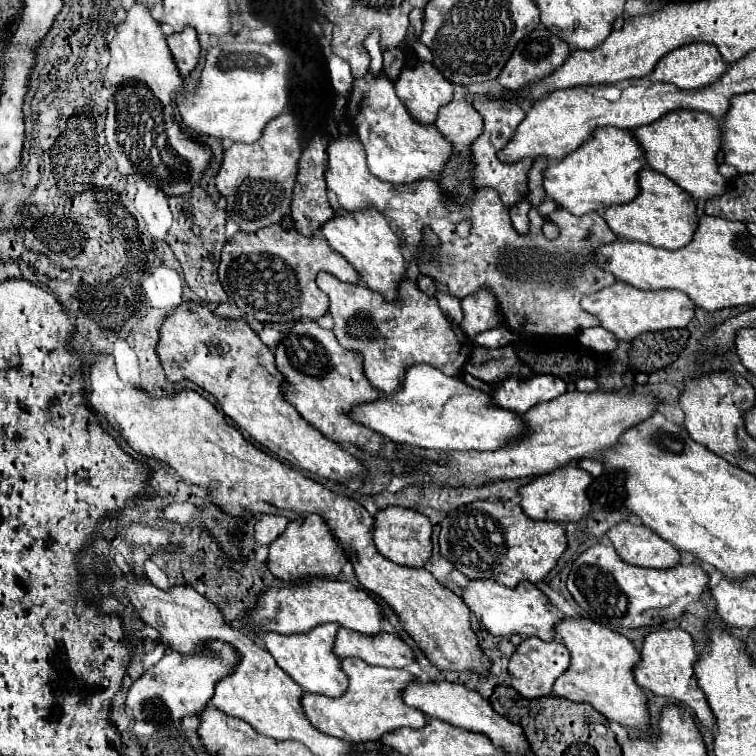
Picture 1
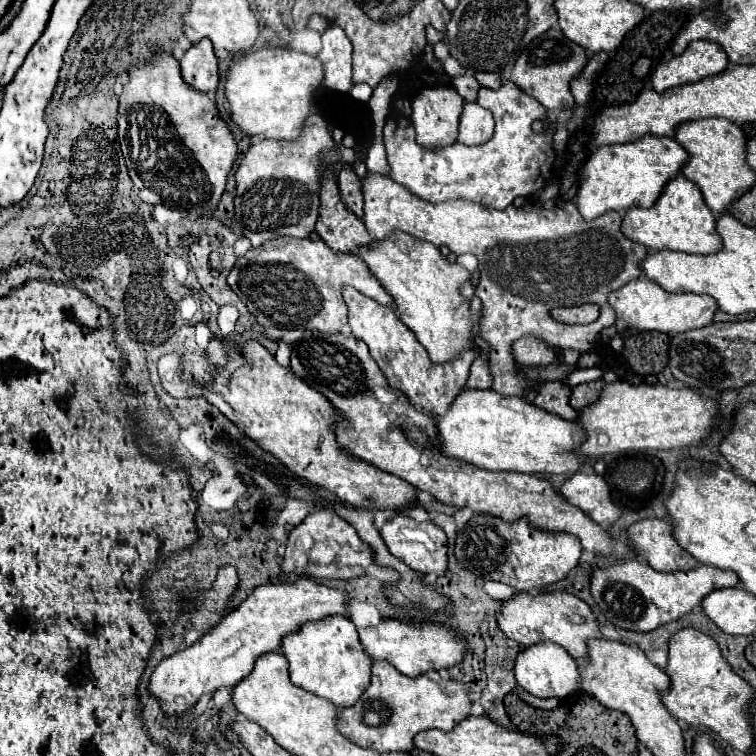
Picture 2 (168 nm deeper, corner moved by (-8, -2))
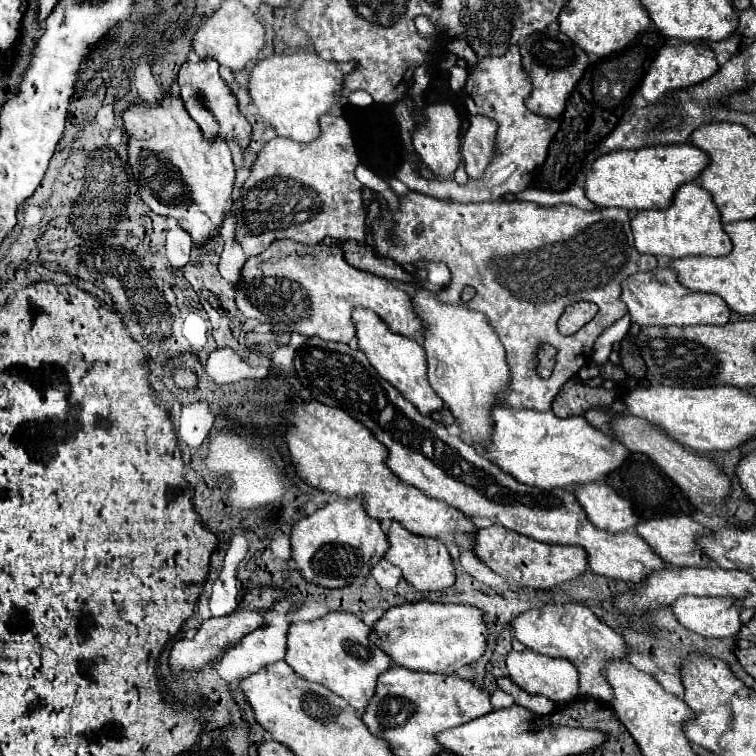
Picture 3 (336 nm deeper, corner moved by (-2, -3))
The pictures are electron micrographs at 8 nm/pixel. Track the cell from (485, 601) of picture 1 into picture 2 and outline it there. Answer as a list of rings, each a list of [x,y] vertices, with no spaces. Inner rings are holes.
[[[556,591],[556,593],[544,593],[544,595],[528,595],[518,593],[514,599],[504,601],[500,615],[498,615],[498,627],[514,641],[530,647],[542,641],[552,641],[564,647],[574,659],[582,659],[588,663],[588,639],[602,639],[602,633],[598,629],[598,621],[592,613],[592,609],[578,599],[572,593]]]

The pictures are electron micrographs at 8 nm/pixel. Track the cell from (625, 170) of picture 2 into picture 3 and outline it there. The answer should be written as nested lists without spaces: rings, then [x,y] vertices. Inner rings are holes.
[[[654,144],[640,150],[612,150],[594,160],[590,174],[586,174],[584,192],[598,208],[662,210],[670,206],[678,186],[696,180],[706,164],[708,156],[692,144]]]

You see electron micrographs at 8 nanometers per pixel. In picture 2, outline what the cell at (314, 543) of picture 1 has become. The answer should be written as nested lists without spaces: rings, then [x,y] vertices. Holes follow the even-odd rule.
[[[320,509],[310,513],[298,527],[294,527],[288,535],[288,545],[282,561],[282,569],[286,573],[302,573],[316,579],[356,579],[364,575],[364,571],[374,563],[372,547],[362,541],[356,529],[342,519],[332,509]]]

